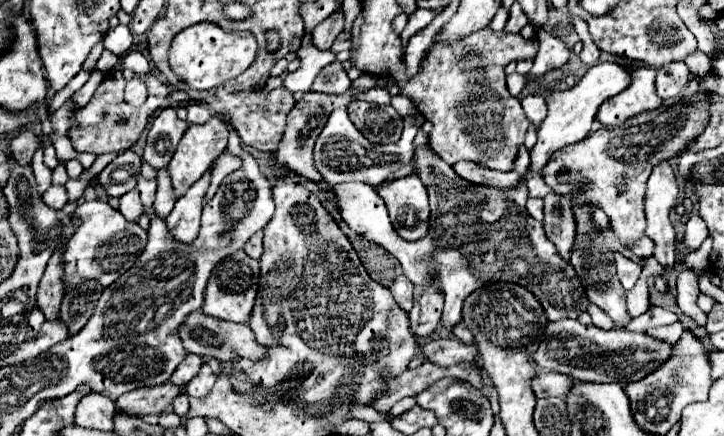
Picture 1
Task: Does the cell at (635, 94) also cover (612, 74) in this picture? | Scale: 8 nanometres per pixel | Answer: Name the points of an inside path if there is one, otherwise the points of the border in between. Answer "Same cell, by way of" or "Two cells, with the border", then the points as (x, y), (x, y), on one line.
Two cells, with the border (595, 119), (598, 109), (601, 108), (602, 103), (606, 99), (615, 97), (631, 85), (629, 67)

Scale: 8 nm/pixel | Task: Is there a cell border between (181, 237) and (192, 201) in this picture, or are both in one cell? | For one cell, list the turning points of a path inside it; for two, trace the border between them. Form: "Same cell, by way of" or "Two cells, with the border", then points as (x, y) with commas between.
Same cell, by way of (196, 222)

